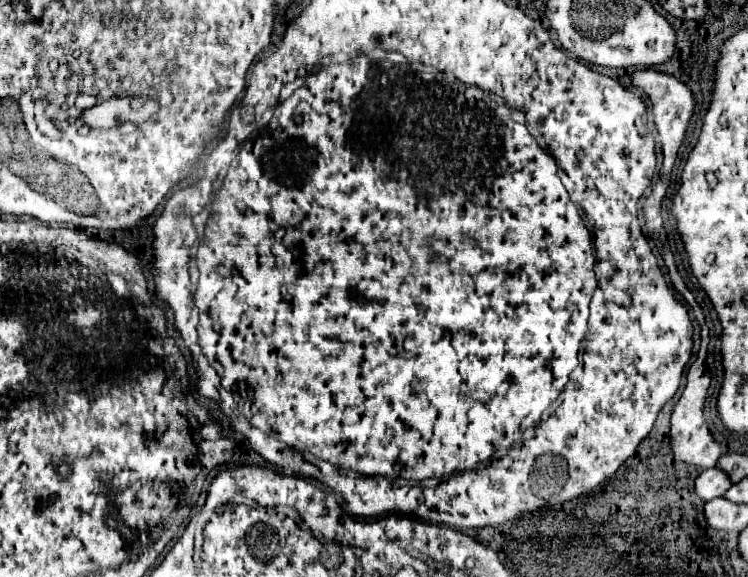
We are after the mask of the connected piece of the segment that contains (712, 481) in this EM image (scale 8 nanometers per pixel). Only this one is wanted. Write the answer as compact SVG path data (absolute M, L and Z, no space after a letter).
M708 468L696 478L694 490L702 502L710 502L718 496L724 496L730 486L732 486L732 482L728 480L728 476L722 470Z

